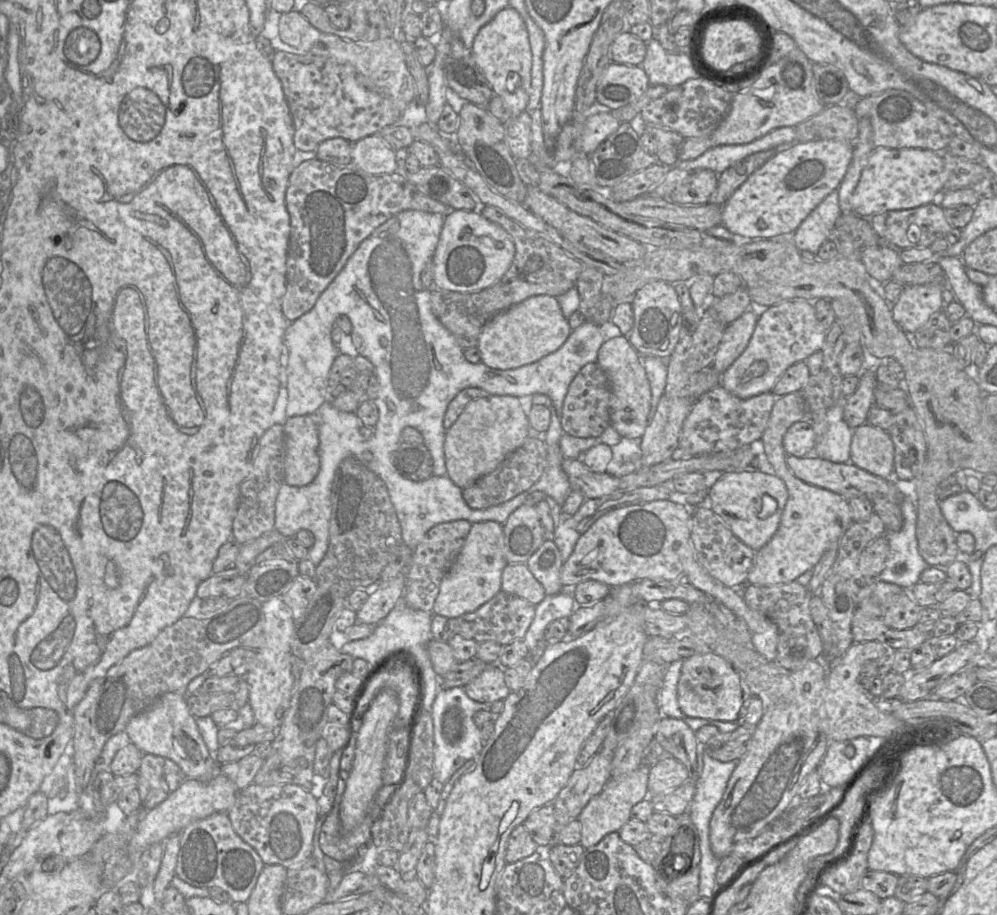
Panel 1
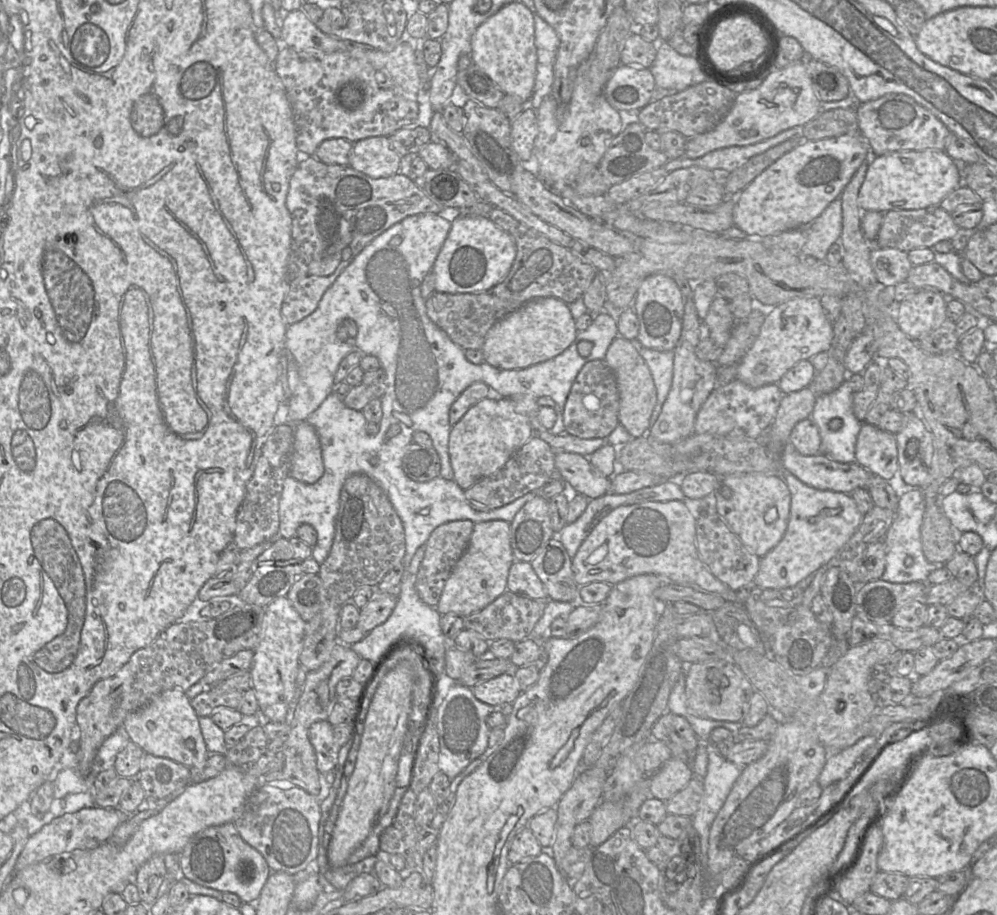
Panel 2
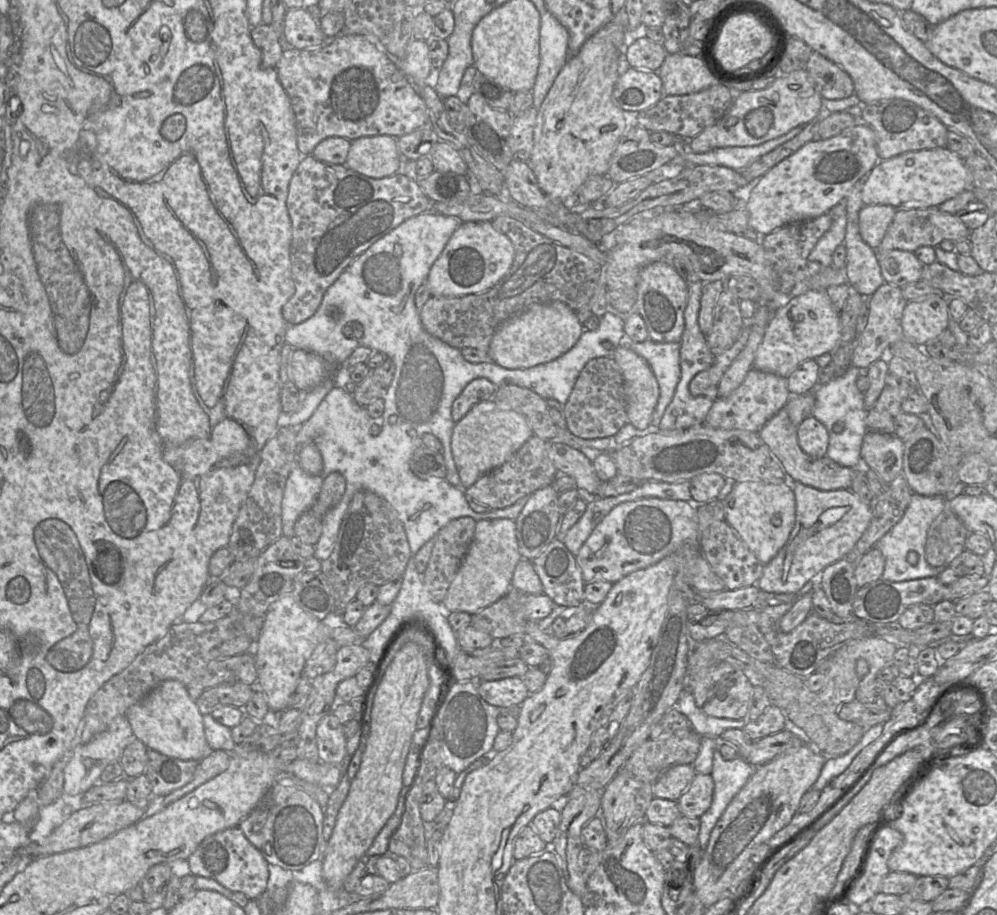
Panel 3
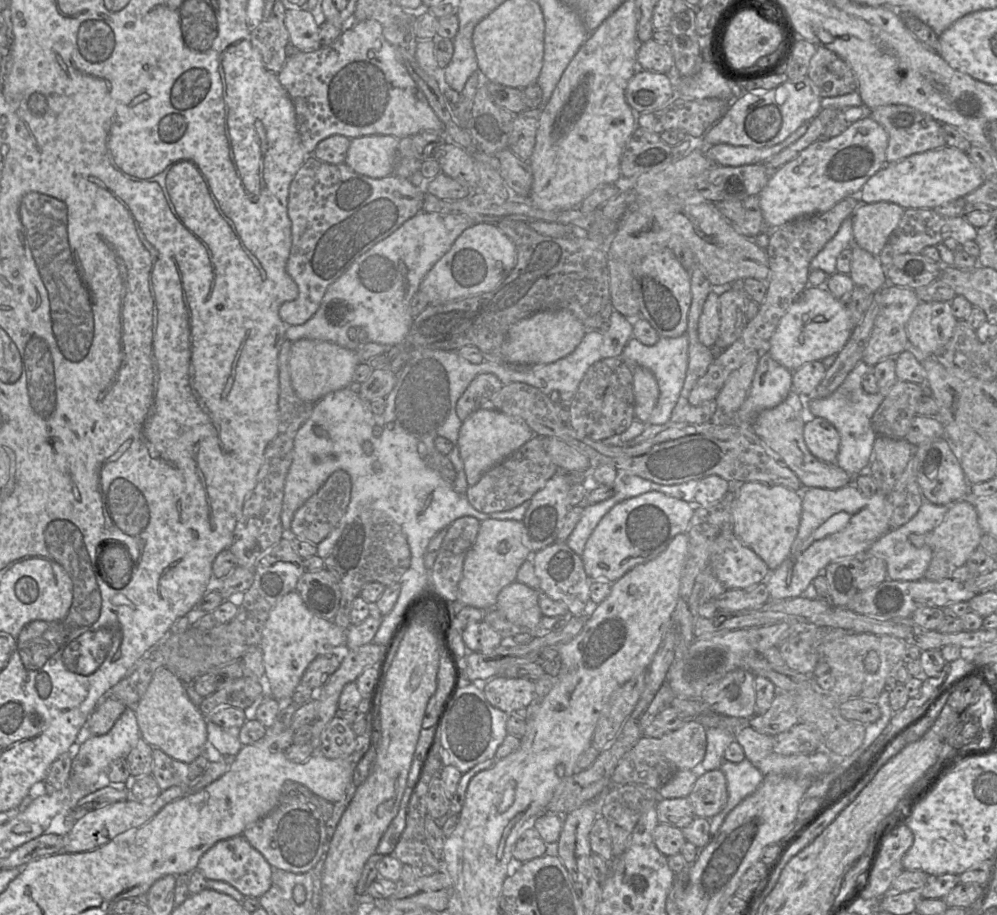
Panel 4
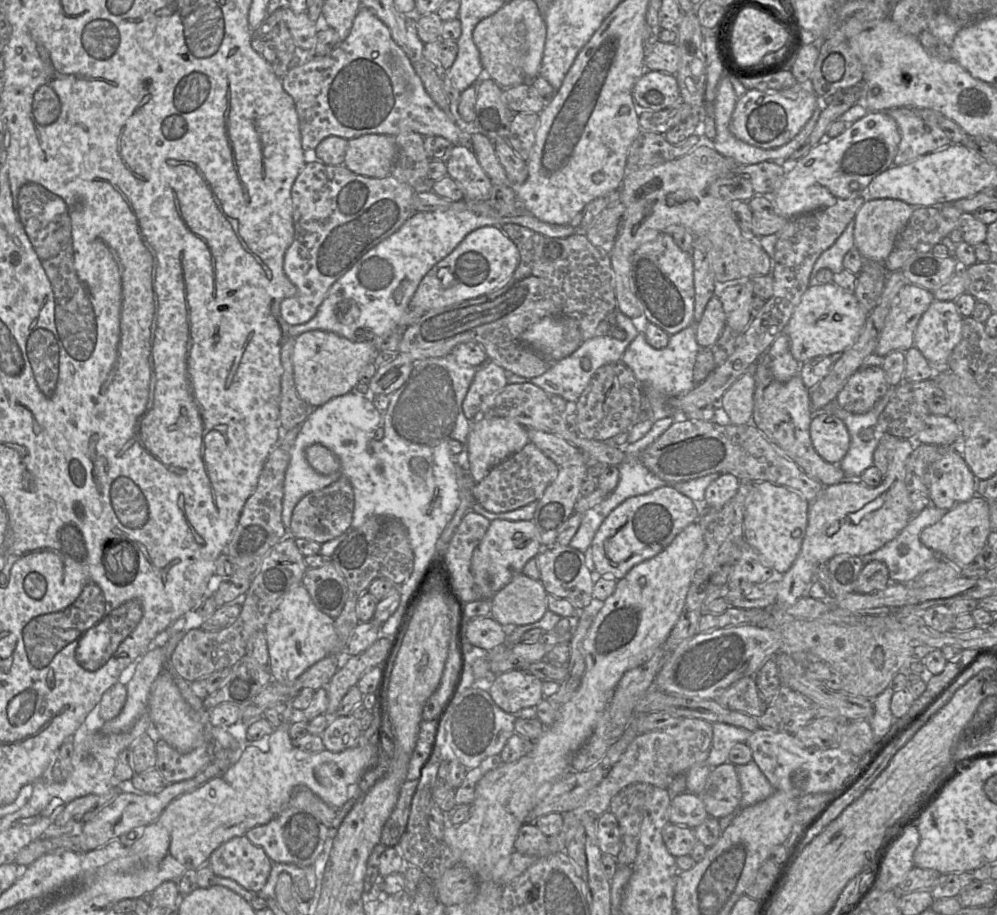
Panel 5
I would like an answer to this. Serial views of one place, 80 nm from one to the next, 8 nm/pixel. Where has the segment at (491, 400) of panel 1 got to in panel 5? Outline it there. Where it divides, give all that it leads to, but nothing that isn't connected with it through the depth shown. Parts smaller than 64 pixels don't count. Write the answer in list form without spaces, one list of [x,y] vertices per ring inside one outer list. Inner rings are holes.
[[[479,416],[471,420],[467,440],[470,471],[475,483],[479,483],[490,469],[519,452],[530,442],[527,428],[511,419]]]

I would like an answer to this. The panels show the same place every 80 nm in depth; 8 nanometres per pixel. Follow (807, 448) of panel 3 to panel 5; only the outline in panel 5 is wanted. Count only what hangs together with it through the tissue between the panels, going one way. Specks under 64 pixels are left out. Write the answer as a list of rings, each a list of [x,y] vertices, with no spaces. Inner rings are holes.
[[[815,413],[810,437],[816,452],[831,464],[840,464],[850,446],[850,435],[842,420],[830,413]]]

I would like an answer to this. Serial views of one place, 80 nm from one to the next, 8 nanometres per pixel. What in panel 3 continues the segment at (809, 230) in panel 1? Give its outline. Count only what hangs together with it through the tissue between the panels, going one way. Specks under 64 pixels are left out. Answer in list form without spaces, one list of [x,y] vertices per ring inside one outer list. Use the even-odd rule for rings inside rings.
[[[845,199],[833,206],[829,213],[832,217],[831,227],[822,235],[808,257],[809,261],[819,262],[824,267],[833,265],[833,252],[845,239],[847,222]]]

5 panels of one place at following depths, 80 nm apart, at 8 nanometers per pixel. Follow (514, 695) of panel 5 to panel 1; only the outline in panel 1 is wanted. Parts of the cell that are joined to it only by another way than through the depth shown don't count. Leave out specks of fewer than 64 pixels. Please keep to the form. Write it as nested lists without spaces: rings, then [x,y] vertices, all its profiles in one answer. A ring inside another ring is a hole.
[[[499,665],[487,666],[464,690],[469,698],[480,703],[503,701],[511,692],[505,683],[504,669]]]

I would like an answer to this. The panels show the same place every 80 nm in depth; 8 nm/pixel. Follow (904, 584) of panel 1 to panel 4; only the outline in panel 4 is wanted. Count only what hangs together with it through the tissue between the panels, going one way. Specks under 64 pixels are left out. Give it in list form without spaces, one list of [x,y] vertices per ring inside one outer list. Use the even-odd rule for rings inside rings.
[[[924,500],[918,512],[907,523],[896,529],[890,529],[874,542],[864,555],[882,558],[886,562],[886,580],[916,581],[923,579],[934,554],[934,551],[925,545],[923,535],[942,522],[948,509],[948,505],[934,504]]]

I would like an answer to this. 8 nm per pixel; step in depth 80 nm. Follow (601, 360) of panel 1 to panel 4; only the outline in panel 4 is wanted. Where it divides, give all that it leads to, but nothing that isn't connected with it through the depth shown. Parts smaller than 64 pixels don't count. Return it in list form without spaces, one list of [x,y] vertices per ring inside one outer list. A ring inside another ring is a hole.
[[[631,366],[635,396],[635,418],[649,424],[650,416],[659,397],[659,387],[654,374],[641,366]]]

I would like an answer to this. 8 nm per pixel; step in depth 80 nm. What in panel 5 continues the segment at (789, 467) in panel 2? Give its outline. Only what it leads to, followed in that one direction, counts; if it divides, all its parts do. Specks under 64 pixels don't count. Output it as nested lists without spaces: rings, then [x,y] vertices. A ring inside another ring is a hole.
[[[761,360],[755,363],[754,375],[755,393],[751,423],[810,478],[820,482],[823,486],[836,485],[844,481],[846,476],[839,464],[831,464],[825,461],[813,447],[810,437],[810,424],[815,414],[813,414],[811,406],[811,390],[806,388],[800,376],[796,375],[784,383],[778,382]]]

